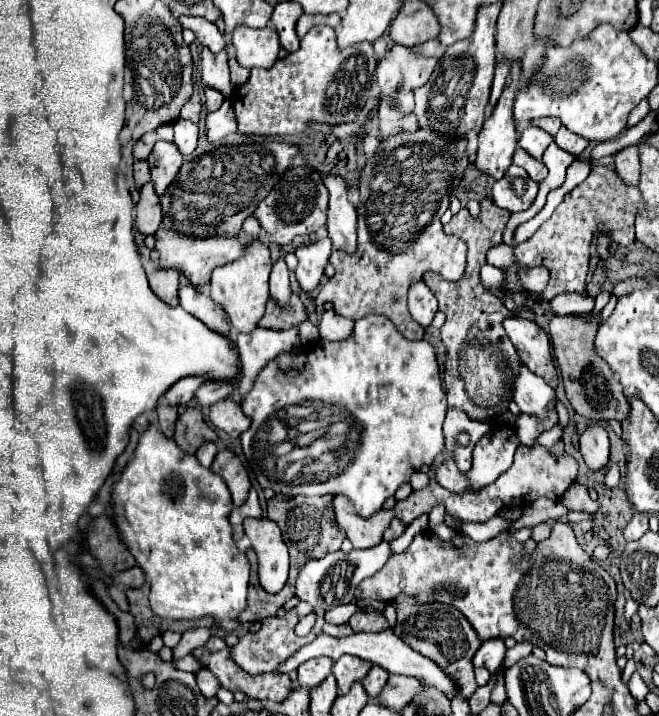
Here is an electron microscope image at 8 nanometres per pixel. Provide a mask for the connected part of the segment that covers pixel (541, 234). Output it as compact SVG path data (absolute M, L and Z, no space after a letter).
M592 165L590 175L576 185L556 207L554 215L534 233L534 237L518 247L514 247L516 265L504 267L504 289L508 293L522 293L524 287L518 281L518 271L544 265L550 271L550 281L540 295L530 293L534 301L550 301L558 293L580 293L586 295L586 273L588 273L588 253L592 237L596 233L610 233L608 237L620 247L632 247L636 241L634 235L634 217L638 213L640 193L636 185L624 183L618 173L604 165Z

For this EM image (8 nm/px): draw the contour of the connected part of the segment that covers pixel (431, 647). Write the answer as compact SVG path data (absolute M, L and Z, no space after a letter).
M398 597L398 623L394 627L394 633L398 633L398 637L402 637L402 641L406 641L406 645L410 645L414 651L432 659L448 677L452 677L456 681L460 697L472 697L478 687L474 679L472 657L482 641L474 633L472 625L466 623L466 617L462 617L462 613L458 613L450 605L418 605L410 597Z

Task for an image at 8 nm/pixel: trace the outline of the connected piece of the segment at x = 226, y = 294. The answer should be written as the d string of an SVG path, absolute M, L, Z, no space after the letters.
M254 239L254 241L248 241L246 253L240 259L236 259L228 265L216 267L212 271L210 299L226 311L234 331L250 333L252 329L256 329L258 321L262 319L264 307L266 307L266 301L268 301L268 275L270 275L270 269L272 269L272 259L270 259L268 247L262 241Z

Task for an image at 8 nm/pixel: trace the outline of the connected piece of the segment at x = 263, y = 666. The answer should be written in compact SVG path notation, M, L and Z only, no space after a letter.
M298 603L294 609L290 609L284 617L266 617L260 621L260 631L258 633L246 633L244 637L240 637L240 641L230 649L230 659L242 667L246 673L250 675L258 675L258 673L268 673L272 669L276 669L282 661L286 661L286 657L290 657L292 653L296 653L302 645L310 643L318 633L322 633L322 625L324 625L324 619L322 619L322 613L316 613L316 623L312 627L312 631L306 635L306 637L298 637L294 633L294 627L296 623L308 615L308 603Z

